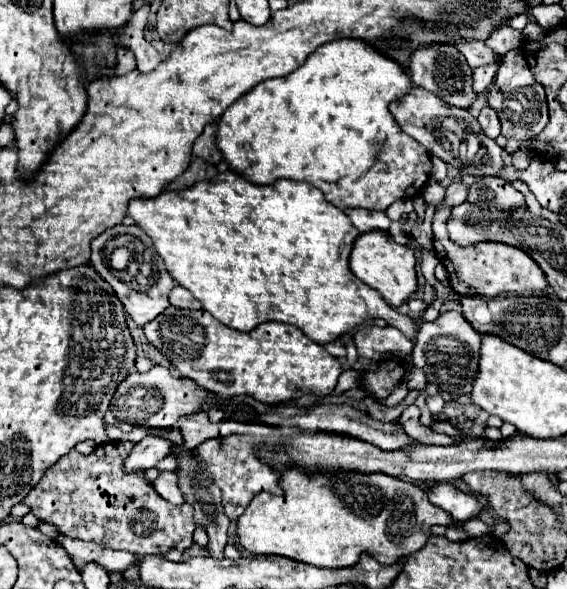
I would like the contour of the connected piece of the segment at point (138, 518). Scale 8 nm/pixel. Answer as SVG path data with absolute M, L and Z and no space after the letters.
M106 442L88 456L70 450L44 472L22 502L40 522L56 526L68 538L94 540L140 556L190 548L196 528L194 506L172 506L144 478L144 470L126 472L124 462L134 446L134 442Z

